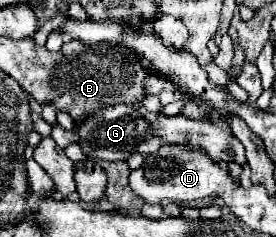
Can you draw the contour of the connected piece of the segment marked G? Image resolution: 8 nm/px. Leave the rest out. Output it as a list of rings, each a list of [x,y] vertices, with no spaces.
[[[105,107],[95,117],[89,117],[85,125],[75,127],[75,133],[81,137],[81,149],[89,159],[105,159],[105,161],[127,161],[129,155],[135,151],[141,155],[157,153],[161,145],[177,143],[177,139],[183,139],[183,143],[189,143],[195,151],[205,151],[215,163],[229,165],[231,161],[245,165],[245,149],[241,141],[237,141],[229,127],[217,127],[207,119],[187,119],[185,115],[153,115],[145,107]]]

